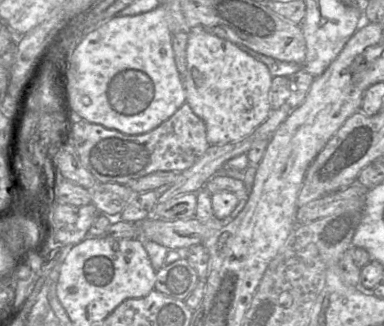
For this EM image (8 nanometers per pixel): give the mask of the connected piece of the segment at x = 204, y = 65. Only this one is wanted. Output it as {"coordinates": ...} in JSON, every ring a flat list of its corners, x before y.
{"coordinates":[[200,27,192,28,186,46,187,70,184,76,186,103,204,122,210,145,238,141,250,135,271,111,269,90,273,76,265,64,244,52,237,44,211,34]]}

